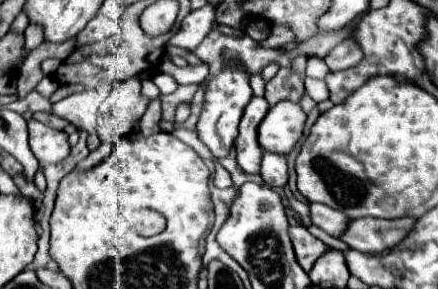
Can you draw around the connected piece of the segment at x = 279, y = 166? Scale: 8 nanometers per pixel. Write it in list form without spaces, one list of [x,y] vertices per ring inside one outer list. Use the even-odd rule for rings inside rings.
[[[264,153],[262,165],[260,165],[260,177],[268,187],[284,187],[288,181],[288,169],[286,169],[286,157],[278,153]]]

